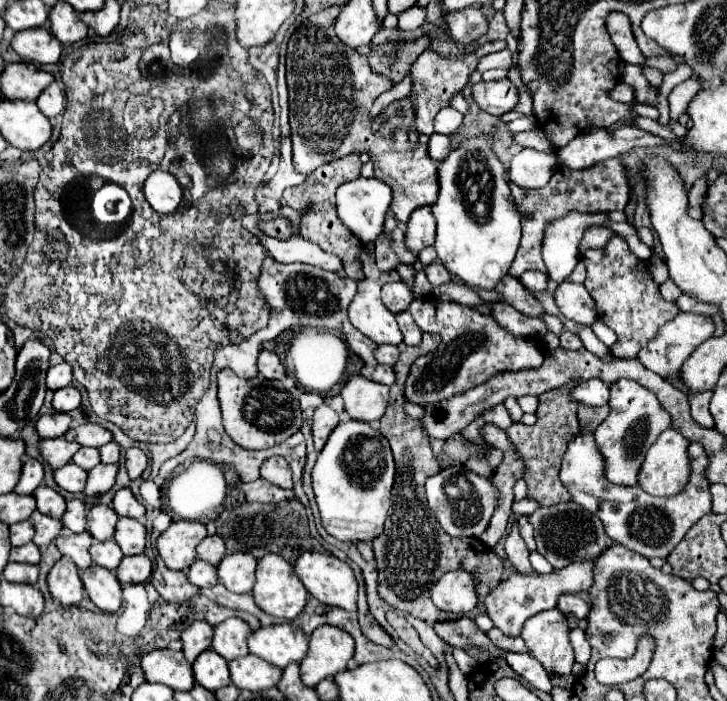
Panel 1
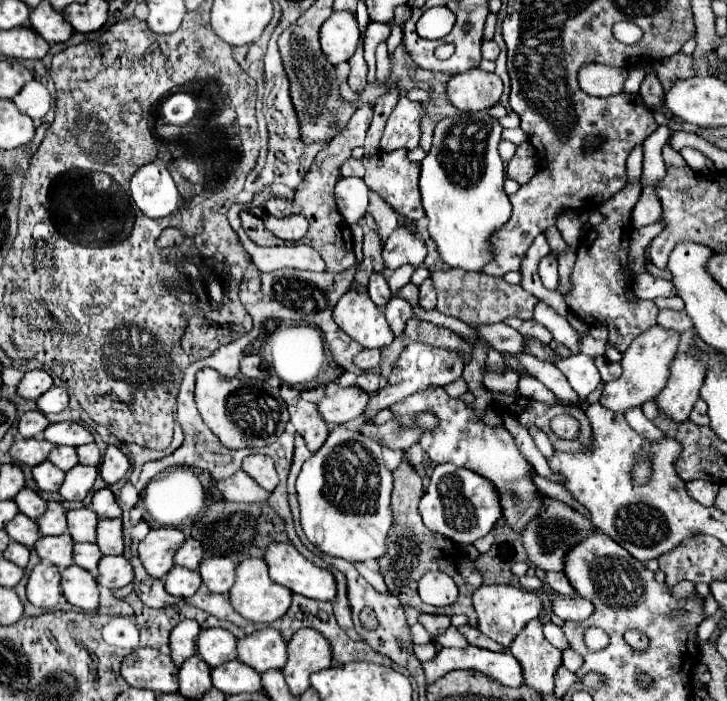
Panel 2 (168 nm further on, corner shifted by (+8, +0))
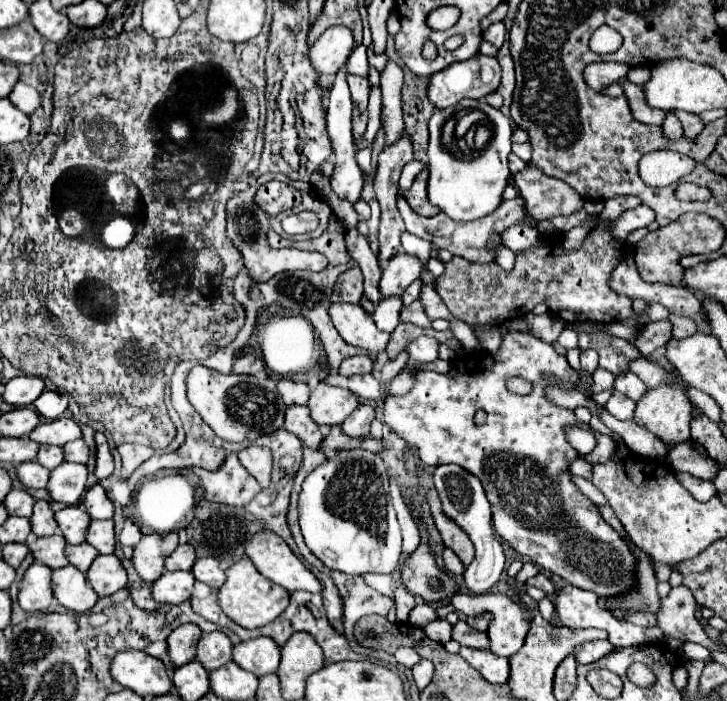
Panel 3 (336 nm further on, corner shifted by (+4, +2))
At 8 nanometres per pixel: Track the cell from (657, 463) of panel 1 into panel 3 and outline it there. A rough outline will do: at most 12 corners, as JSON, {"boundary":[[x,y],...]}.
{"boundary":[[620,392],[606,404],[618,420],[634,420],[636,402]]}

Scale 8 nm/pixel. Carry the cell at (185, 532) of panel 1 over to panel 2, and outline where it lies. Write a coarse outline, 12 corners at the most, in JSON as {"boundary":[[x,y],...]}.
{"boundary":[[156,528],[138,556],[152,578],[164,578],[182,546],[178,528]]}

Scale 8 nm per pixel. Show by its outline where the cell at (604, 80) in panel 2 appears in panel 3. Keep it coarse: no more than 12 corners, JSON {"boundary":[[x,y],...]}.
{"boundary":[[592,62],[584,80],[604,92],[628,76],[628,66],[616,62]]}

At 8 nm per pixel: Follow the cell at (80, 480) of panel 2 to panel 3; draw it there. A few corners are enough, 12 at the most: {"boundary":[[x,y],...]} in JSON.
{"boundary":[[64,462],[52,470],[48,492],[62,504],[78,504],[88,468]]}

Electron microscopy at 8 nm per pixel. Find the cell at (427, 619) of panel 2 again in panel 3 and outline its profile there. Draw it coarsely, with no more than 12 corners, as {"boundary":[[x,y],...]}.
{"boundary":[[418,604],[410,612],[410,624],[424,628],[438,618],[428,604]]}

